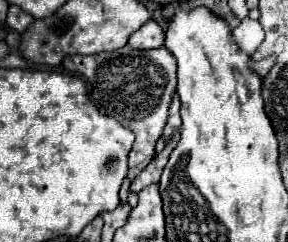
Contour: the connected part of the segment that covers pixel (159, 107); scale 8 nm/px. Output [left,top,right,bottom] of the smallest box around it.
[63,46,175,182]

